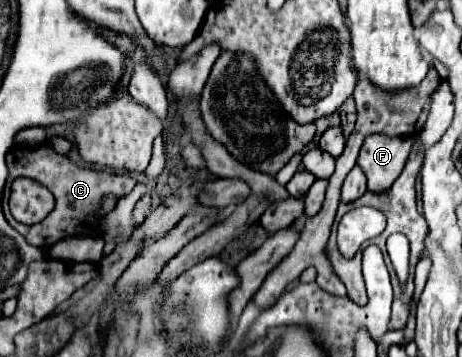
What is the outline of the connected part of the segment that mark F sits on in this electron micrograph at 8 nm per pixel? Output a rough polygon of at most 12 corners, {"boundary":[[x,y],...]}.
{"boundary":[[365,138],[357,164],[371,192],[399,178],[415,138]]}

